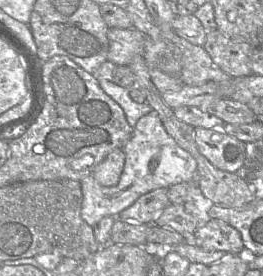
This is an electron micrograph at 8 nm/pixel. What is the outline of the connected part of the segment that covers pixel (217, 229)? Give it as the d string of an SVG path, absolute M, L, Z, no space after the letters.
M211 218L199 227L192 241L207 251L224 251L233 255L246 252L240 232L221 219Z

